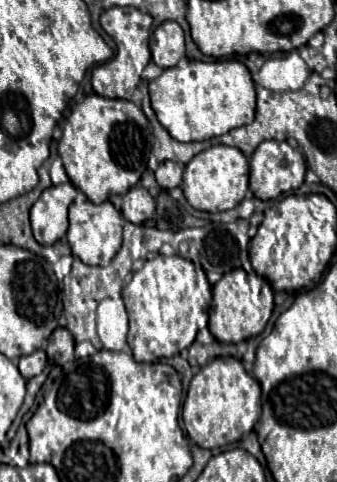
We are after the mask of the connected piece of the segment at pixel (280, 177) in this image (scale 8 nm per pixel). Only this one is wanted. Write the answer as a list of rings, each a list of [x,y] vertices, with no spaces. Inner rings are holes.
[[[265,140],[261,142],[251,160],[251,170],[249,170],[249,188],[253,192],[255,198],[259,200],[273,200],[285,192],[297,190],[303,184],[305,178],[305,158],[301,154],[301,150],[289,146],[287,142],[277,142],[277,140]]]

